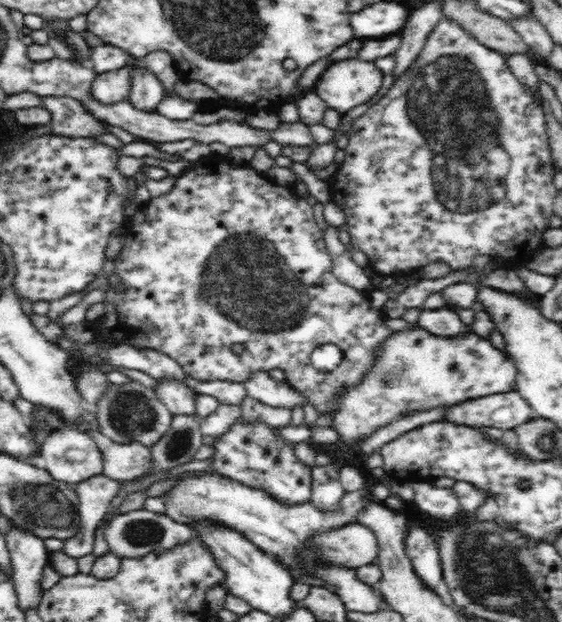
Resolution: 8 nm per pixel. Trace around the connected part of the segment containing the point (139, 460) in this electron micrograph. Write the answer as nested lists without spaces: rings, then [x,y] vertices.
[[[139,441],[126,444],[111,443],[103,451],[103,474],[115,481],[129,481],[143,476],[153,467],[150,446]]]

